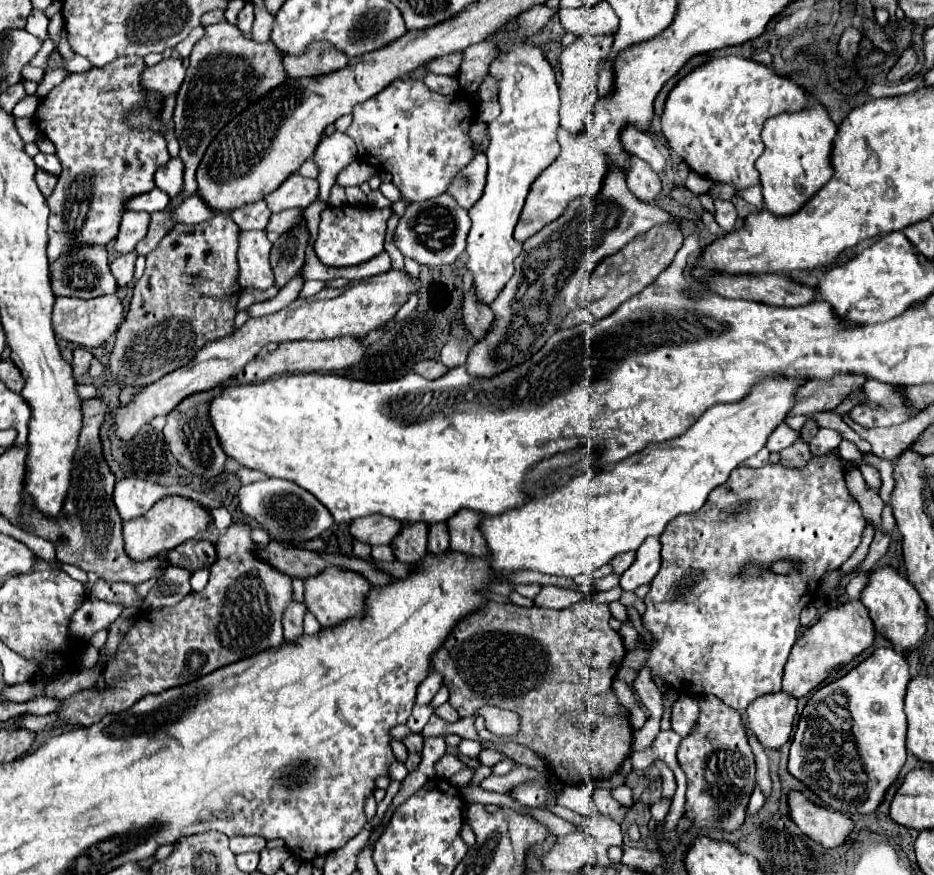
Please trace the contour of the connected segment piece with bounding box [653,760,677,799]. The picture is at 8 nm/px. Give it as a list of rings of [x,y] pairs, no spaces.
[[[655,760],[653,766],[659,770],[659,774],[662,778],[662,798],[672,799],[677,788],[673,770],[671,770],[669,766],[665,766],[663,760]]]

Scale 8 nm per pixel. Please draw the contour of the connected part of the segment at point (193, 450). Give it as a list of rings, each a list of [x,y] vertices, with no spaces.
[[[219,386],[213,390],[207,390],[207,392],[191,394],[191,398],[183,398],[183,402],[179,402],[179,406],[175,406],[175,410],[171,410],[171,414],[167,414],[167,424],[163,428],[163,436],[169,444],[169,450],[179,460],[179,464],[183,468],[187,468],[189,472],[201,474],[205,478],[217,476],[223,470],[223,464],[227,460],[223,448],[219,446],[219,438],[217,438],[215,428],[211,426],[211,418],[209,418],[209,404],[217,394],[221,394]]]

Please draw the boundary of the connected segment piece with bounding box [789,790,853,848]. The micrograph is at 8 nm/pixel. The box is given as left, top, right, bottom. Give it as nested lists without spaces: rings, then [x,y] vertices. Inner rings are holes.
[[[789,792],[789,816],[811,840],[825,848],[839,846],[853,830],[853,820],[841,812],[813,804],[803,792]]]

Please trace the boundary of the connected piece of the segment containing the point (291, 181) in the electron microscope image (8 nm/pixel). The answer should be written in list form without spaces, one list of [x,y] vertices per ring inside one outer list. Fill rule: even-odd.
[[[297,172],[291,174],[277,190],[265,196],[265,202],[271,212],[281,212],[289,208],[307,208],[317,198],[319,182],[303,178]]]

